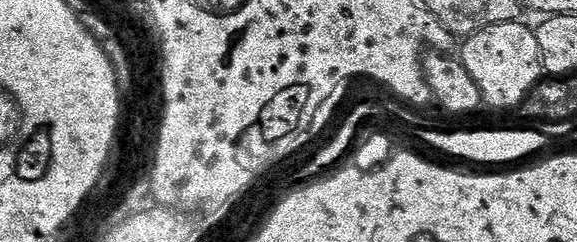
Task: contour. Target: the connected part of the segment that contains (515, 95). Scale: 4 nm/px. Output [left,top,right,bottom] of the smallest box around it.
[461,22,544,108]

